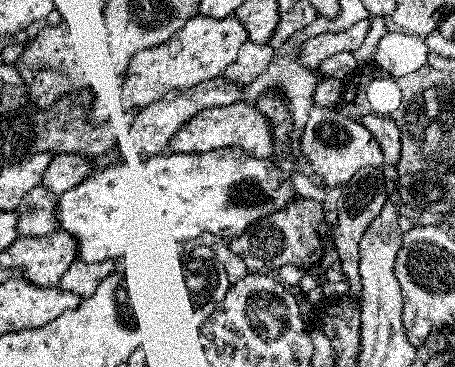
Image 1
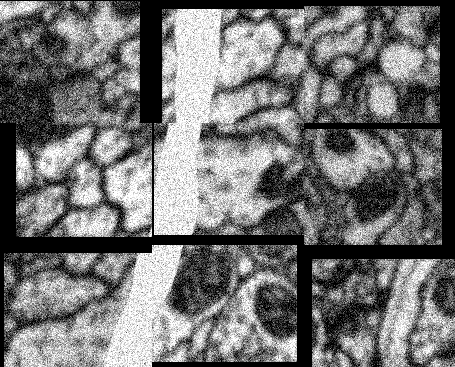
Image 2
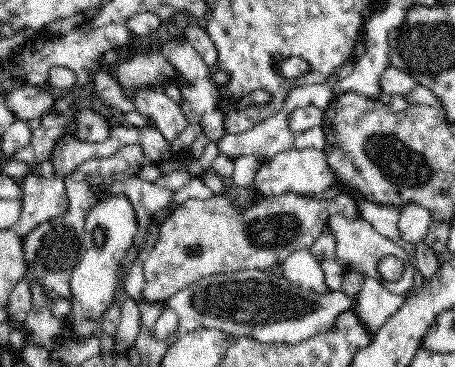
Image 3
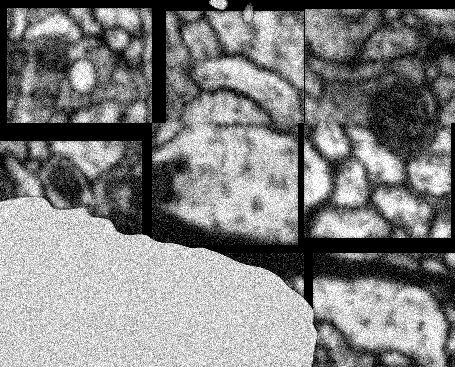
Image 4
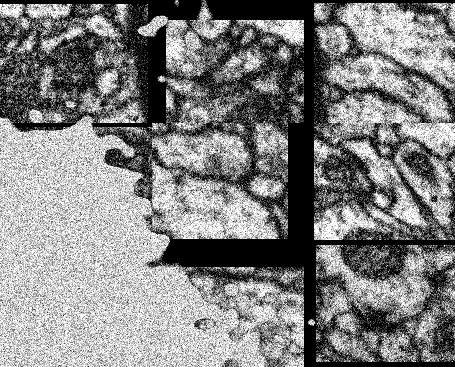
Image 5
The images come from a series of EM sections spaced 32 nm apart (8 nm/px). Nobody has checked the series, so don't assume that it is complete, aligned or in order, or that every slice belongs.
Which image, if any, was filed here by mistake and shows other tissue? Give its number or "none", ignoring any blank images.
3

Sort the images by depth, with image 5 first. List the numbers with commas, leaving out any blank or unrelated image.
5, 4, 2, 1

